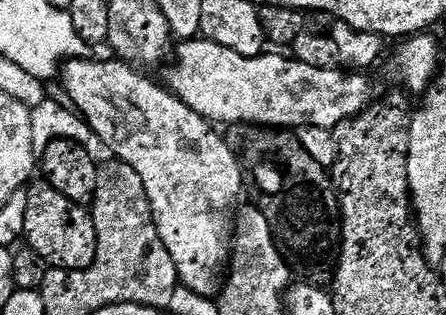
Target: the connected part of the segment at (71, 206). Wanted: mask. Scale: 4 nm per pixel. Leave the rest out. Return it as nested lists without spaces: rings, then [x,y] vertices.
[[[40,178],[26,188],[26,214],[23,239],[53,268],[89,268],[96,257],[96,231],[92,213],[83,204],[70,202],[66,194],[58,194],[54,186]]]

